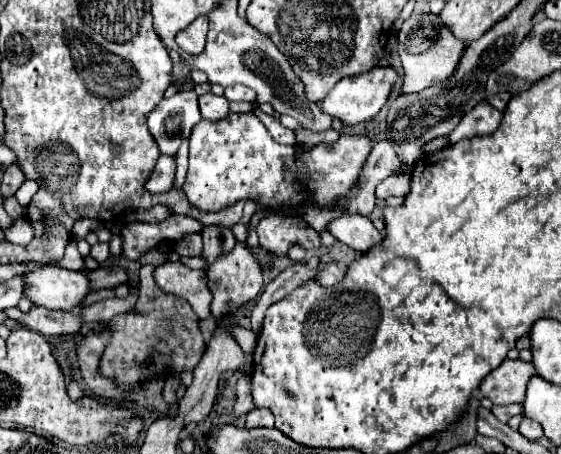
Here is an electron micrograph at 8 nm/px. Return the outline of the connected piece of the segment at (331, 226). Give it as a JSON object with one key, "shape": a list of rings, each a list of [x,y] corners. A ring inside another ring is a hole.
{"shape":[[[342,215],[328,223],[328,231],[342,243],[352,249],[368,251],[372,245],[382,241],[382,235],[376,231],[372,221],[364,215]]]}

